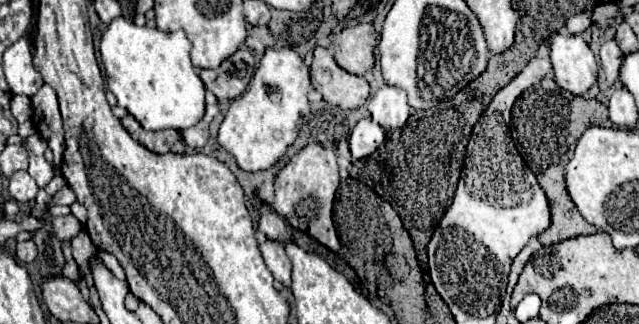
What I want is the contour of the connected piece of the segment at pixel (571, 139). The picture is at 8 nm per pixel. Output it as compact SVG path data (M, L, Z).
M545 77L537 85L529 87L513 105L513 141L517 145L517 151L521 153L525 165L535 173L541 189L545 191L549 199L551 209L551 225L543 233L539 233L541 245L553 245L571 237L579 235L591 235L597 233L597 229L587 223L571 203L567 189L565 189L565 167L573 157L577 139L589 129L591 125L601 127L613 127L613 123L607 117L607 107L599 103L597 99L583 99L577 95L571 95L569 91L561 89L551 77Z

